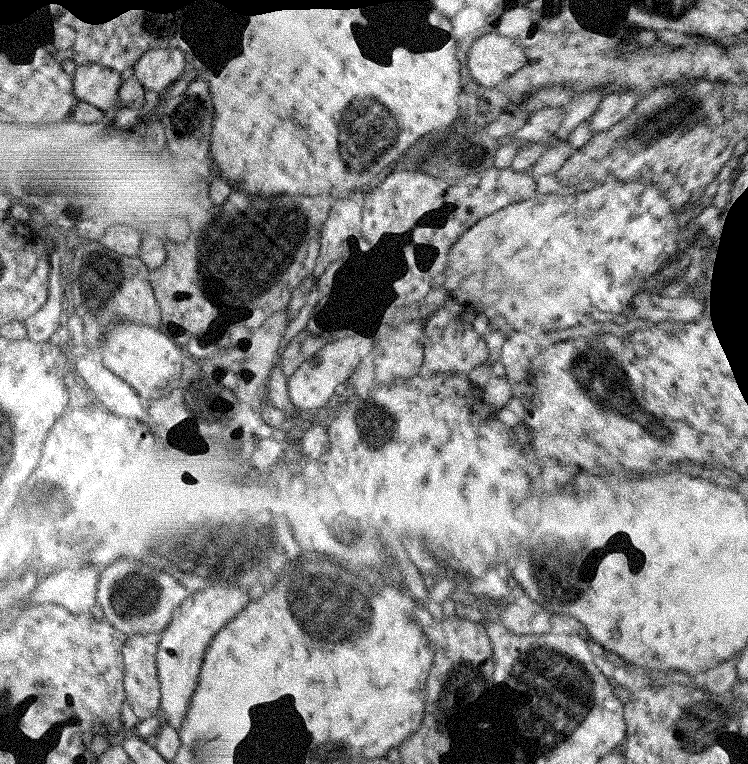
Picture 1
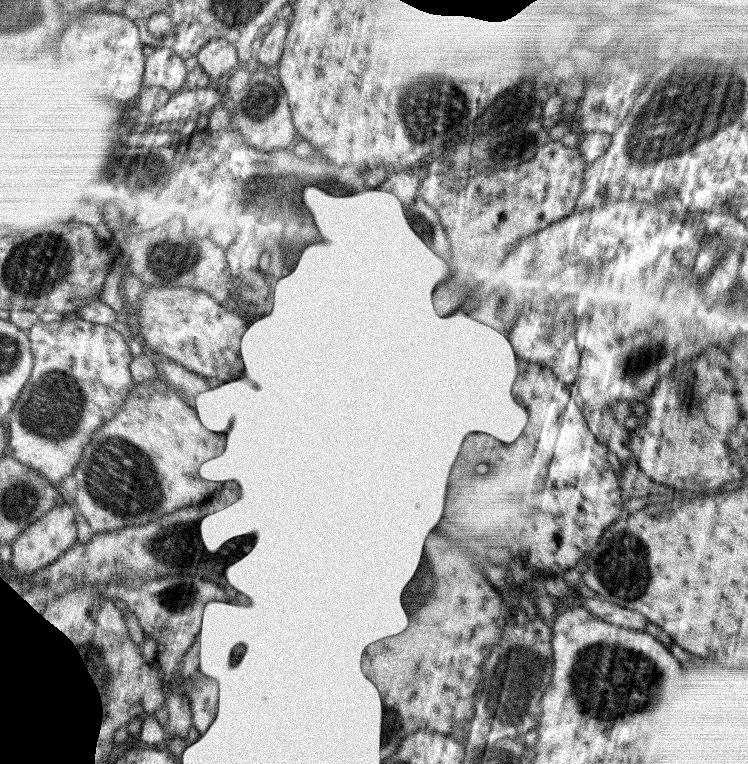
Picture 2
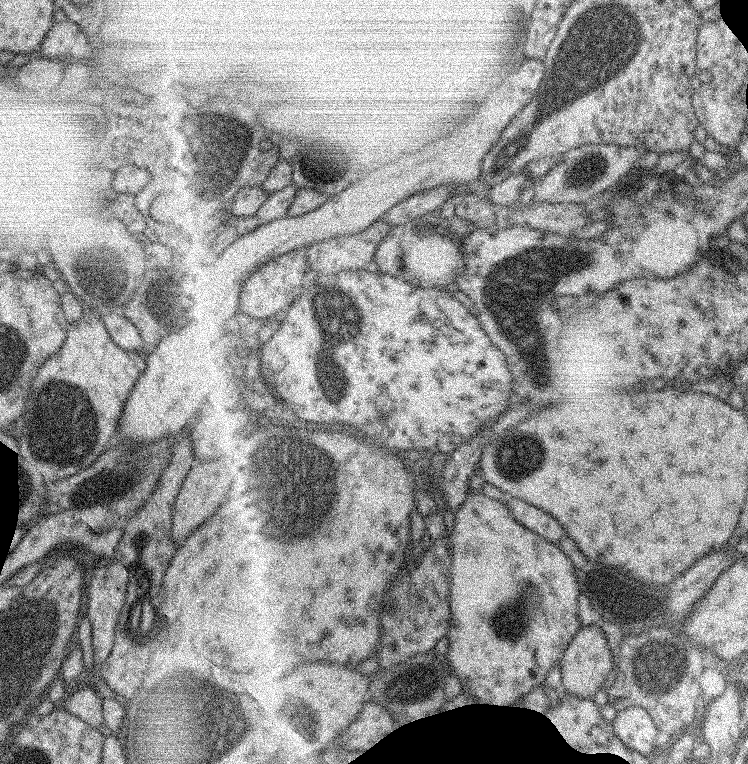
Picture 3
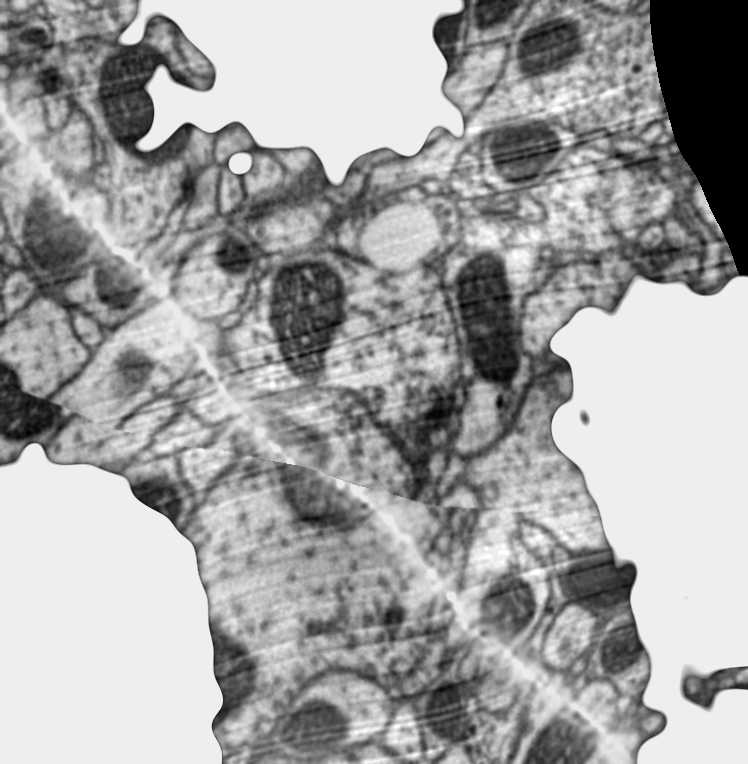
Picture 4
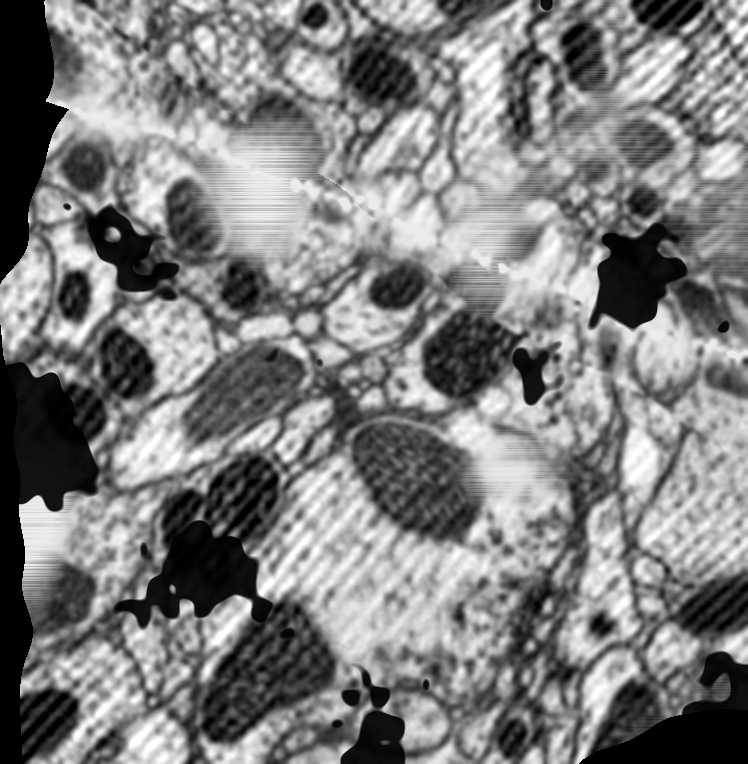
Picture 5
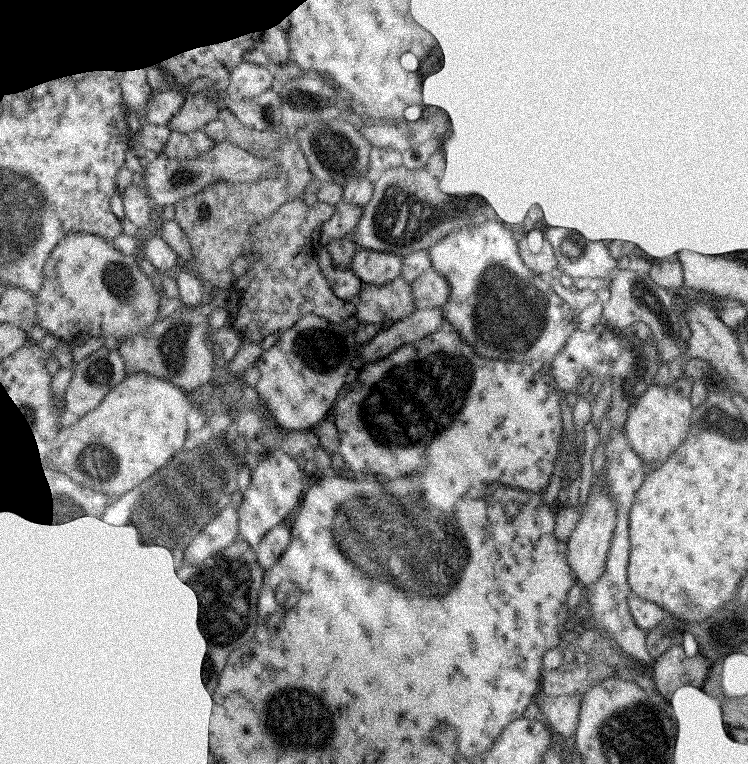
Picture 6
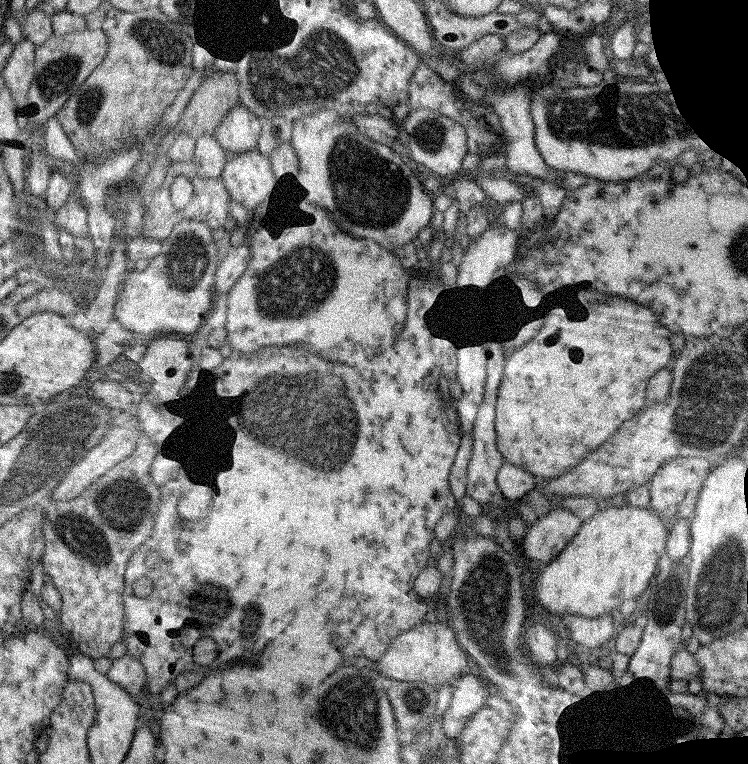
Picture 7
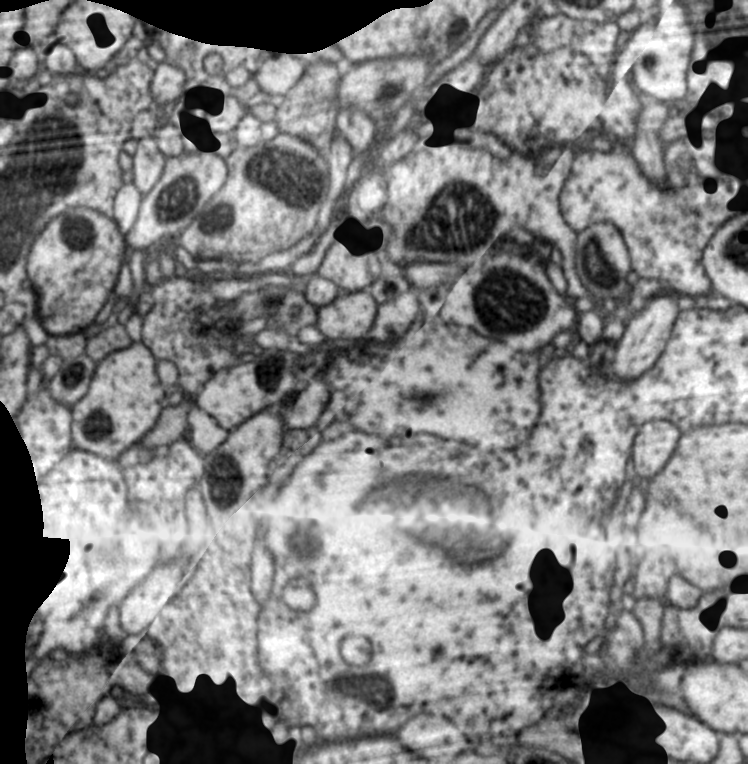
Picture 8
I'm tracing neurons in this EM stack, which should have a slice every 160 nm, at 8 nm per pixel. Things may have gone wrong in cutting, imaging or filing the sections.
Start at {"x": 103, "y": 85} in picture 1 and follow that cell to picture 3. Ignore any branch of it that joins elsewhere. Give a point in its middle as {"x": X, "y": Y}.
{"x": 63, "y": 42}

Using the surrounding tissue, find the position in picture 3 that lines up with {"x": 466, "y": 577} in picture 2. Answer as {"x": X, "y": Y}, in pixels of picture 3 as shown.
{"x": 356, "y": 488}

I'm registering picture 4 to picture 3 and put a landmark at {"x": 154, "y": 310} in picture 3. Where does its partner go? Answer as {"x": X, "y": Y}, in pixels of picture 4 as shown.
{"x": 122, "y": 295}

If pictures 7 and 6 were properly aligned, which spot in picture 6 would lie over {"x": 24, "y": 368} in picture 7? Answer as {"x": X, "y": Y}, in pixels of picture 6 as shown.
{"x": 121, "y": 432}

